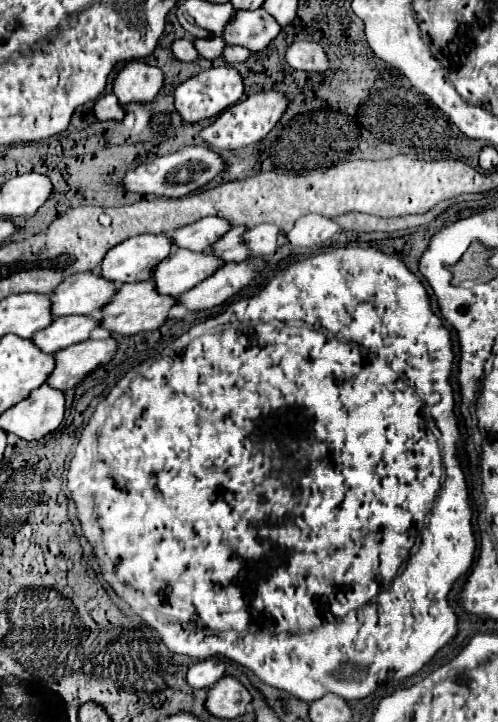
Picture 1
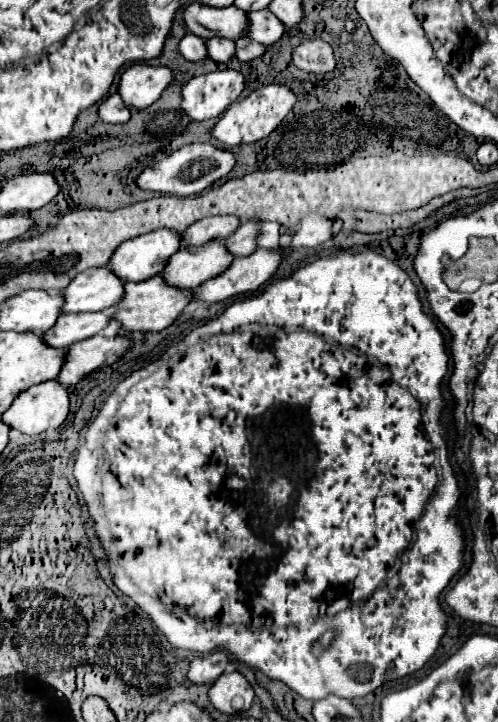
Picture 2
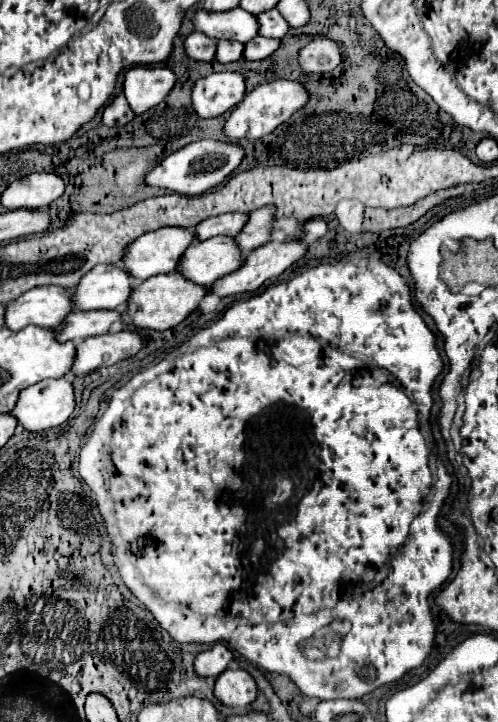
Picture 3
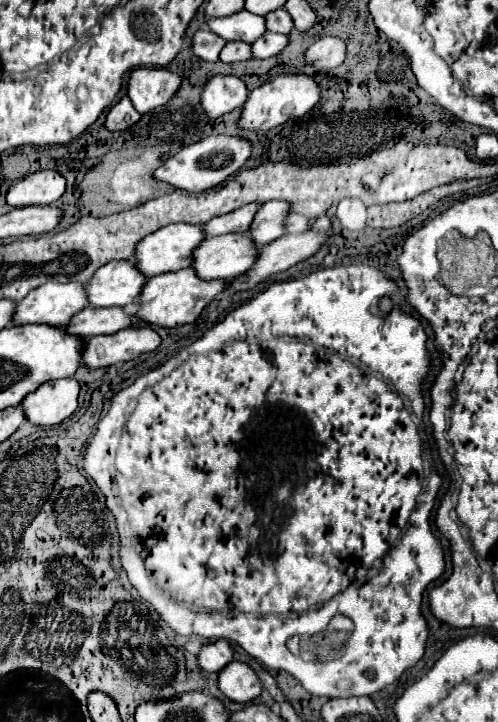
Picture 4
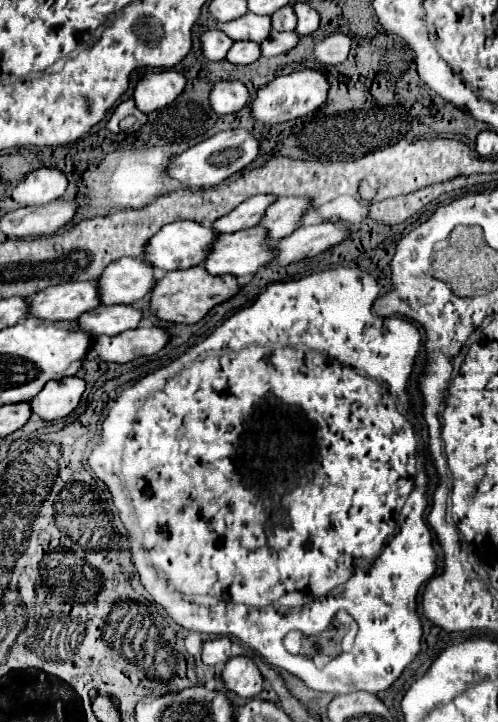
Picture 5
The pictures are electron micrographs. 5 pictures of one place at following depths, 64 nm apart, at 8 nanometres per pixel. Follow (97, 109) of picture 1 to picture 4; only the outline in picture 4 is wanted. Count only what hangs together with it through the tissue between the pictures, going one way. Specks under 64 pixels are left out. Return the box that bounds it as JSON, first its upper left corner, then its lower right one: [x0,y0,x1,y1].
[106,96,142,132]

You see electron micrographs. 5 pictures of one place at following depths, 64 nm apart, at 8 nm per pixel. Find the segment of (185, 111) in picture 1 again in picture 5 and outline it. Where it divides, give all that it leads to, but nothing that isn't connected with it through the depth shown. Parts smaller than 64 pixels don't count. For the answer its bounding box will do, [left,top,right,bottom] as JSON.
[210,80,250,114]

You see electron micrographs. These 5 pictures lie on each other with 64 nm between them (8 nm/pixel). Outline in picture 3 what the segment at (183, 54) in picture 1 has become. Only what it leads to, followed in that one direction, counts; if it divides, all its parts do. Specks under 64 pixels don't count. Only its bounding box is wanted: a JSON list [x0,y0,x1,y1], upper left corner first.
[186,32,216,62]

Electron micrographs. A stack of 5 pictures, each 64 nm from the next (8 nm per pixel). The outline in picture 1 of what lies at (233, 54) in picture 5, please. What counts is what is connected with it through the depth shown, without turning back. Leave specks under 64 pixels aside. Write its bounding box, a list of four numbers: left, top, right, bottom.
[194,36,226,60]

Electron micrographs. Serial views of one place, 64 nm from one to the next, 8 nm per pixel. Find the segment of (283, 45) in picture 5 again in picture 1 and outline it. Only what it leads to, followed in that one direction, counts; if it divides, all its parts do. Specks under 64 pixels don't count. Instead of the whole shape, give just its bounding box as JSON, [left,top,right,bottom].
[224,46,252,64]

